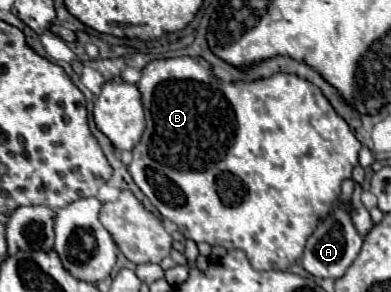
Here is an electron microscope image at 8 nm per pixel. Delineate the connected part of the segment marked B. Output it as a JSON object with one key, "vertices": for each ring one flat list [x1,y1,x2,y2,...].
{"vertices":[[170,58,170,60,154,60,142,70,142,78,138,80,138,90,142,94,142,106,144,106,144,118,146,118,146,130,140,138,140,142,134,146,134,158,128,166,136,186,144,192,144,196,156,206,162,218,174,222,178,230,184,234,184,238,194,242,208,242,210,246,224,246,228,250,242,250,250,264,256,270,288,270,294,262,302,258,304,244,308,236,318,228,320,218,326,218,330,208,336,202,336,196,340,196,342,180,352,178,352,170,358,164,358,152,362,144,356,140,348,124,334,114,332,106,326,102,322,92,312,86,310,82,292,76,292,74,274,74,272,78,250,82,250,84,224,84,210,72,210,64,204,58]]}

